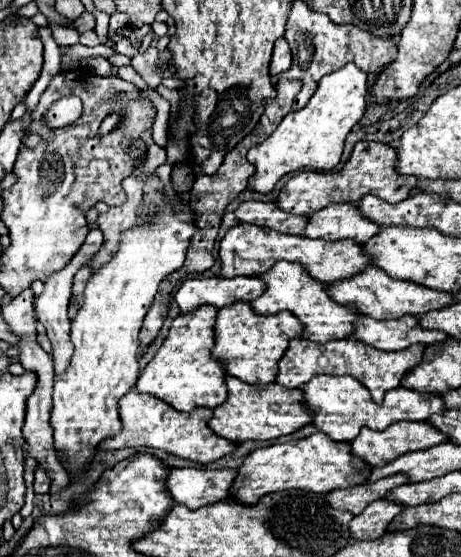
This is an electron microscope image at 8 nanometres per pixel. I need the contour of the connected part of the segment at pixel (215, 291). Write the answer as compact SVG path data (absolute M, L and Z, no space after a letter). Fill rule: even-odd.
M257 276L235 278L189 278L175 294L175 302L183 314L197 310L203 304L225 308L235 302L251 302L265 290Z

